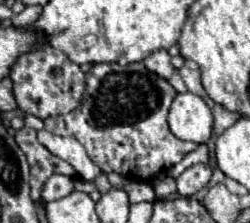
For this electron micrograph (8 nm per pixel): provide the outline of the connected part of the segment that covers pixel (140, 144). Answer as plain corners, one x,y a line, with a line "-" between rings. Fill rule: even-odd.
134,62
128,66
94,64
86,74
86,90
82,94
80,106
76,106
64,116
44,120
44,128
58,136
76,138
84,146
90,160
102,168
102,172
118,172
128,180
150,184
158,174
168,172
174,164
178,164
188,152
192,152
198,146
196,142
184,142
176,138
168,128
166,114
176,94
178,92
168,84
168,80
160,78
158,74
152,74
142,62

